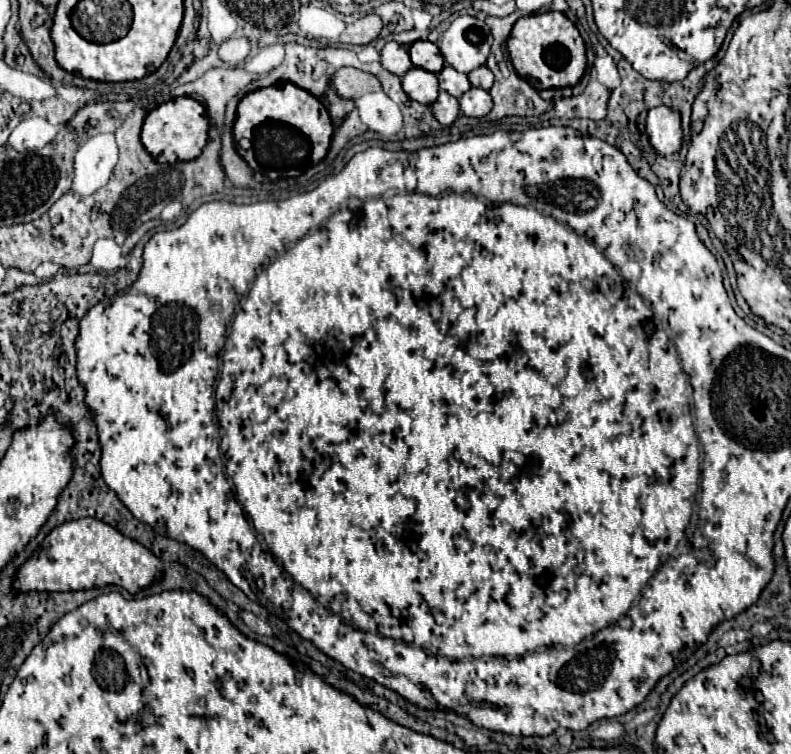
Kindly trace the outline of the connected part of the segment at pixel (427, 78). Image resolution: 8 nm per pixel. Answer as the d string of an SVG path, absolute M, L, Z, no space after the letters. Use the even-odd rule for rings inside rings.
M411 68L403 78L403 92L421 104L433 104L437 100L439 94L439 82L437 82L437 74L433 72L425 72L421 68Z

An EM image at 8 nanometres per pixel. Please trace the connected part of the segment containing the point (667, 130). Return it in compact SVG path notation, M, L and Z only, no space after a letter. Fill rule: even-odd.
M669 106L651 108L647 116L647 136L659 156L667 158L677 154L683 146L681 114Z

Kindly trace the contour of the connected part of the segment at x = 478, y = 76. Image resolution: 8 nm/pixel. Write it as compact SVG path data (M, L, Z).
M479 66L479 68L475 68L473 72L469 72L469 82L471 82L471 86L475 86L475 88L489 90L491 84L493 84L493 74L489 72L487 66Z

